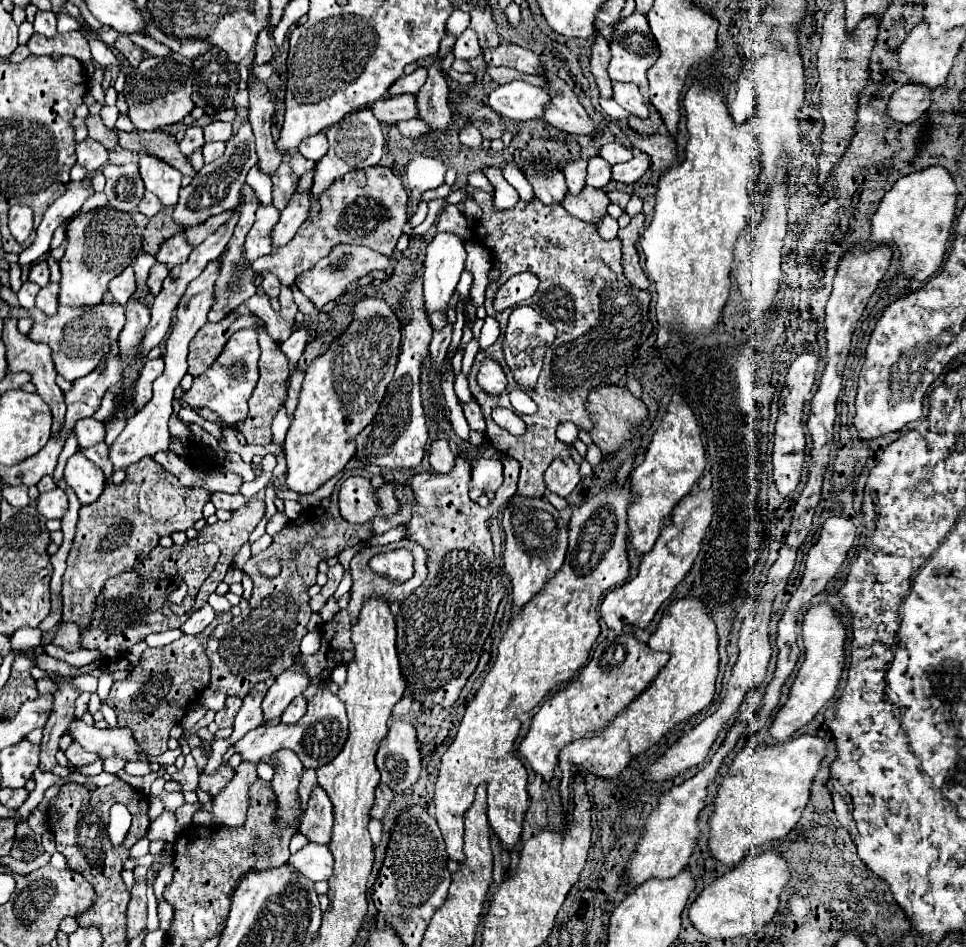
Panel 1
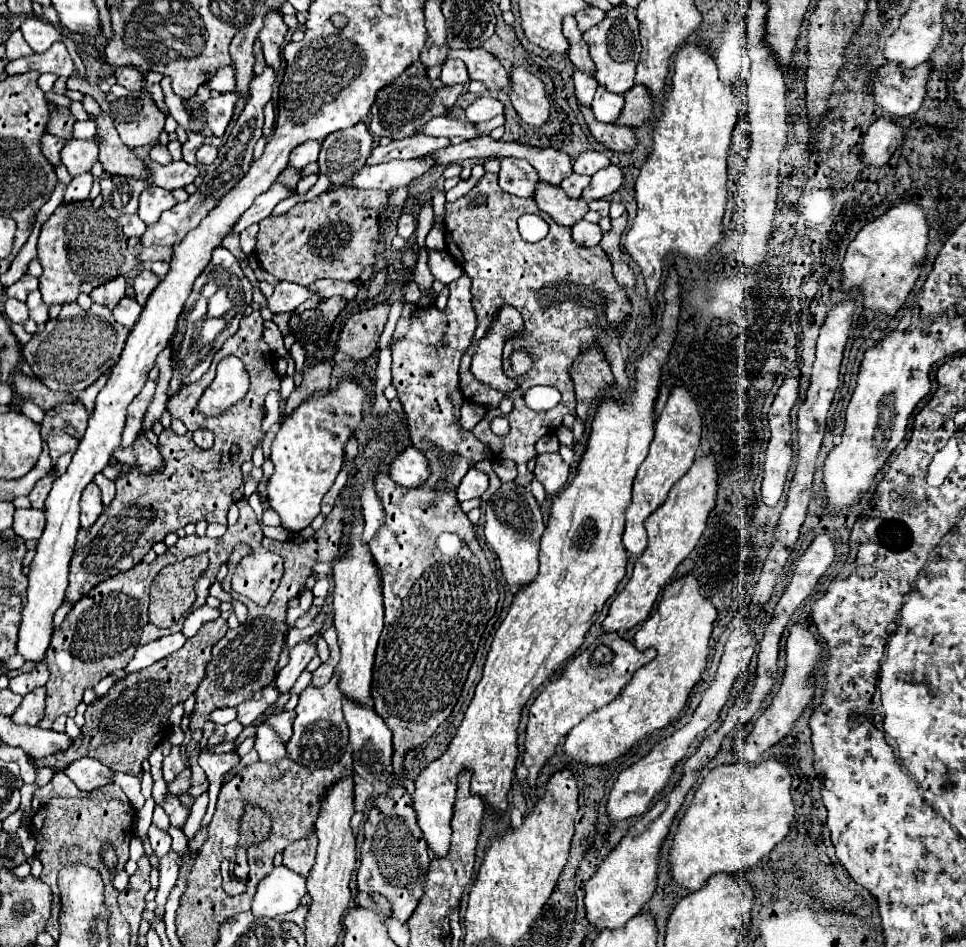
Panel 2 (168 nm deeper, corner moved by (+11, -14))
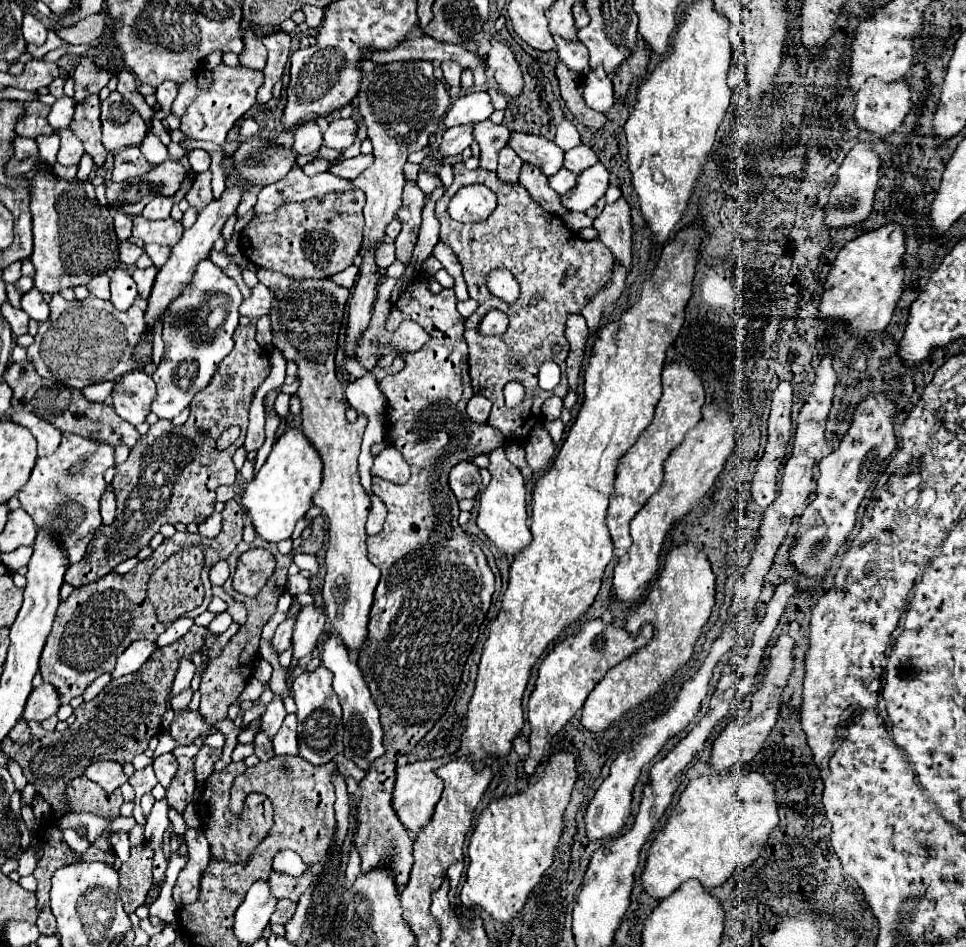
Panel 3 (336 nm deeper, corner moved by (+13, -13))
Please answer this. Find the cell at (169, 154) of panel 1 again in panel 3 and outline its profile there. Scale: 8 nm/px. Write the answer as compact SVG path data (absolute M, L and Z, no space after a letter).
M89 95L85 101L75 105L75 117L71 121L71 131L83 141L83 147L93 157L95 167L103 167L109 155L109 151L101 143L99 105L99 95Z

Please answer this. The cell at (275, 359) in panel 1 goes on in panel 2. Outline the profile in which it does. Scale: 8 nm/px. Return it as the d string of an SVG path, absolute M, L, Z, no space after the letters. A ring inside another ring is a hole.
M253 310L249 316L241 320L239 332L231 336L223 344L223 348L215 354L215 360L207 370L207 374L201 380L197 380L193 386L191 384L185 386L179 392L179 396L175 396L169 402L169 410L173 412L173 418L181 418L189 432L185 436L177 436L171 428L165 428L159 434L159 440L169 440L169 450L163 450L161 446L165 468L153 474L143 474L141 470L131 468L129 472L121 474L115 482L117 484L115 500L109 506L105 506L103 514L93 524L93 528L79 530L75 554L71 560L71 570L69 570L69 588L65 594L65 602L75 604L81 596L85 596L93 586L97 586L105 578L133 568L143 560L143 556L151 550L155 542L161 542L163 536L175 532L177 528L185 528L185 524L189 522L199 522L199 520L217 522L217 524L227 522L227 510L229 504L233 502L231 494L243 482L241 464L251 460L251 452L255 444L261 440L261 422L263 422L261 406L265 394L271 390L279 390L279 384L281 384L281 376L273 368L273 352L263 340L263 318L257 310ZM231 354L241 358L245 364L245 370L251 378L249 392L245 394L243 400L239 400L239 404L229 408L229 412L217 418L201 416L201 412L197 412L197 400L201 392L205 392L205 388L211 384L219 360ZM197 428L209 428L215 434L213 448L203 450L195 446L195 442L191 440L191 432ZM233 444L239 444L239 456L235 460L231 456Z

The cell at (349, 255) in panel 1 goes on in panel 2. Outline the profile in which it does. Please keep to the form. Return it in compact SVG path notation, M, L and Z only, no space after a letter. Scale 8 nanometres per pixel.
M279 282L273 290L273 294L267 298L267 308L277 314L277 312L291 312L299 304L303 304L311 292L305 286L293 284L293 282Z

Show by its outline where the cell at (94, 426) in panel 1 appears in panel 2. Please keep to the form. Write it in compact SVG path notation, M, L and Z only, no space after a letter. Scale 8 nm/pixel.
M53 432L53 436L49 436L49 440L45 440L45 442L49 448L49 456L53 460L57 460L61 454L77 448L77 440L65 432Z

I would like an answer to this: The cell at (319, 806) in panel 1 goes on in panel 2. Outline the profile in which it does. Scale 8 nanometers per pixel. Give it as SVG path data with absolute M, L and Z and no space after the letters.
M309 836L307 840L297 840L289 848L285 848L283 866L307 878L315 862L315 848L317 848L317 836Z

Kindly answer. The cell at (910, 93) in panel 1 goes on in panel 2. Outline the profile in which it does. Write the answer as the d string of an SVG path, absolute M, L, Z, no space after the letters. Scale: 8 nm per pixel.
M879 118L871 124L861 144L861 162L873 168L881 168L889 162L897 146L903 142L903 128L893 120Z

